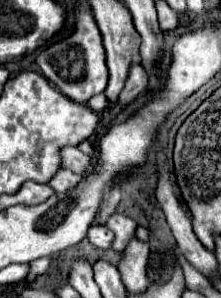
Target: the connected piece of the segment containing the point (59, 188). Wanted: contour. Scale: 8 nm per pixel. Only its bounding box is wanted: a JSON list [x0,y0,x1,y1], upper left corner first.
[48,168,80,192]

